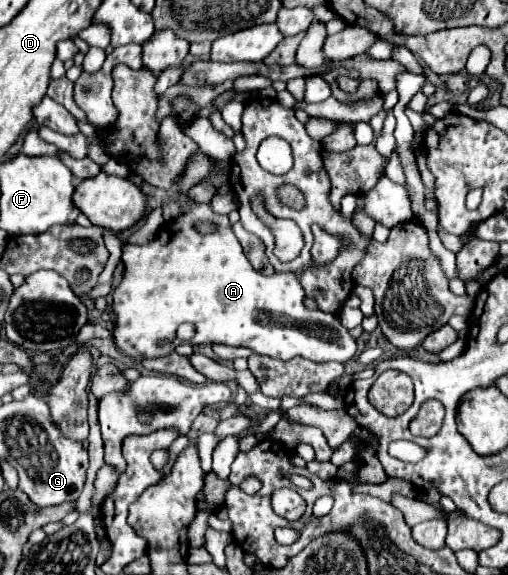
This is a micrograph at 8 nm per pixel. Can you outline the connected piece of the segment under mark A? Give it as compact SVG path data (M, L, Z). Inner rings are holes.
M191 204L187 212L181 212L175 220L163 224L157 232L157 238L147 244L125 244L123 246L123 280L113 290L113 308L117 314L115 324L115 344L129 356L135 358L157 358L175 350L181 340L175 330L183 322L193 322L197 332L191 338L191 344L227 344L227 346L245 346L255 354L291 360L295 356L313 360L313 362L347 362L355 356L357 344L349 336L347 328L333 314L323 314L305 306L305 290L295 272L275 272L265 276L249 264L241 244L237 242L231 222L223 214L213 214L209 204ZM197 220L217 222L217 232L201 236L193 228Z

